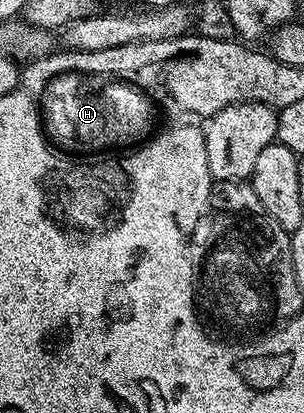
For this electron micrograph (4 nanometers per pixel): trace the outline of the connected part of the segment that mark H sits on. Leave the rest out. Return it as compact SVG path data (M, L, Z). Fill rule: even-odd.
M61 74L51 81L38 99L38 113L43 125L43 133L53 145L67 152L96 152L98 148L118 144L133 145L134 141L145 139L151 133L154 110L145 91L129 83L113 80L98 83L81 74Z

